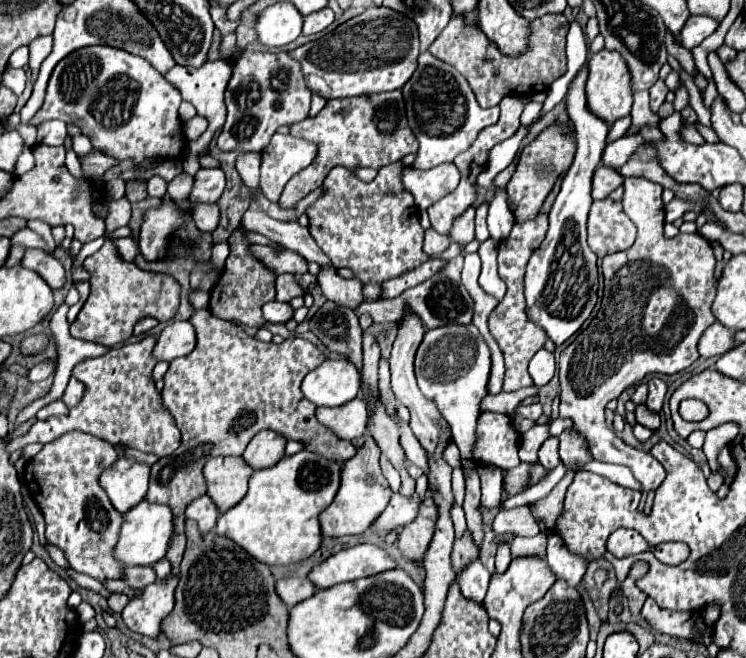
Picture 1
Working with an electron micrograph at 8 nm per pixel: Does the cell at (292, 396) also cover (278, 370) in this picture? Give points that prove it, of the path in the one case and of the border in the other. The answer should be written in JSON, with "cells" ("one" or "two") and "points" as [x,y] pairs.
{"cells":"one","points":[[282,385]]}

